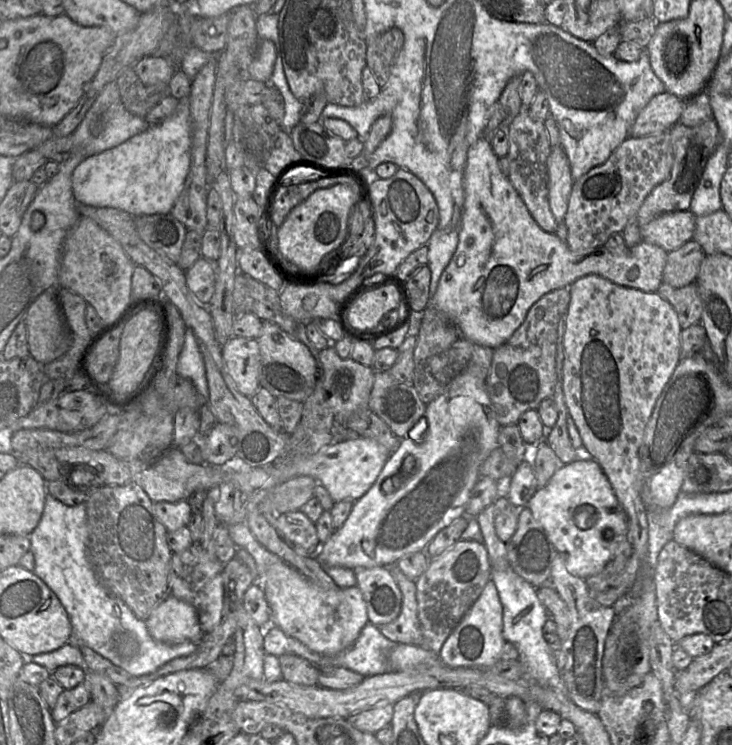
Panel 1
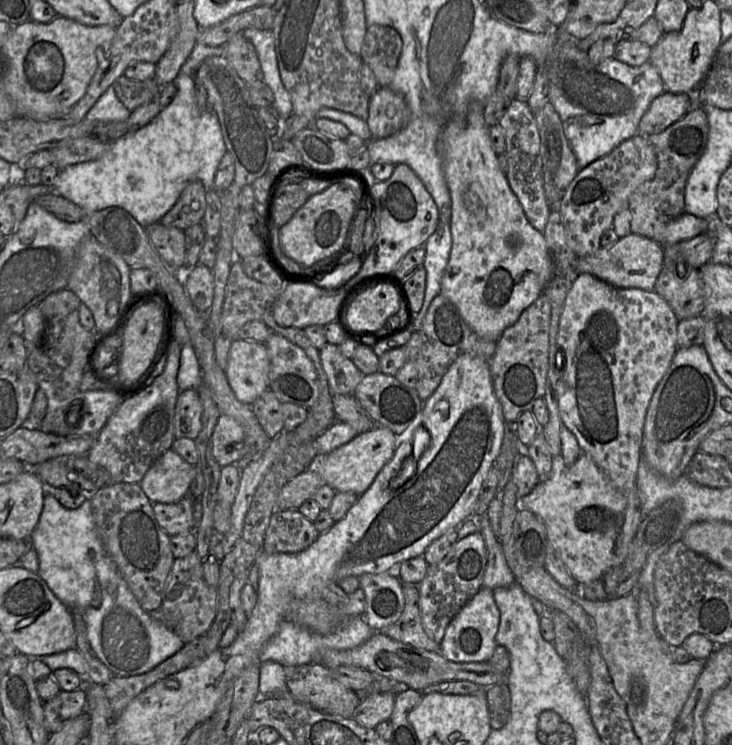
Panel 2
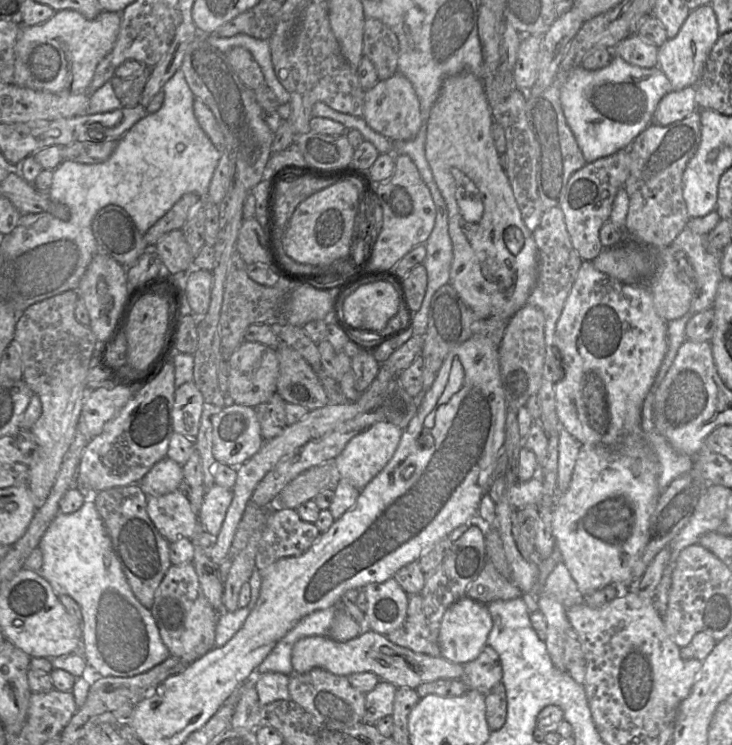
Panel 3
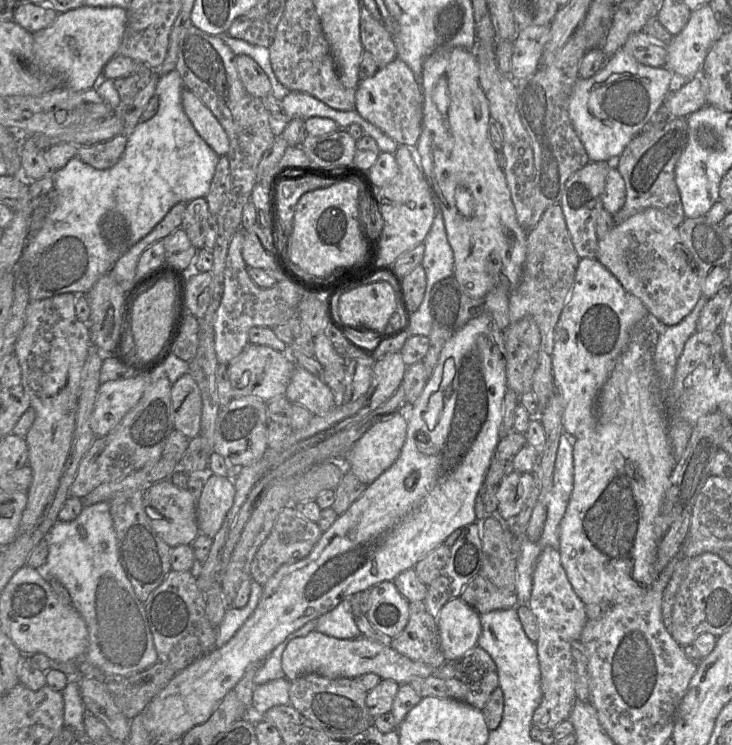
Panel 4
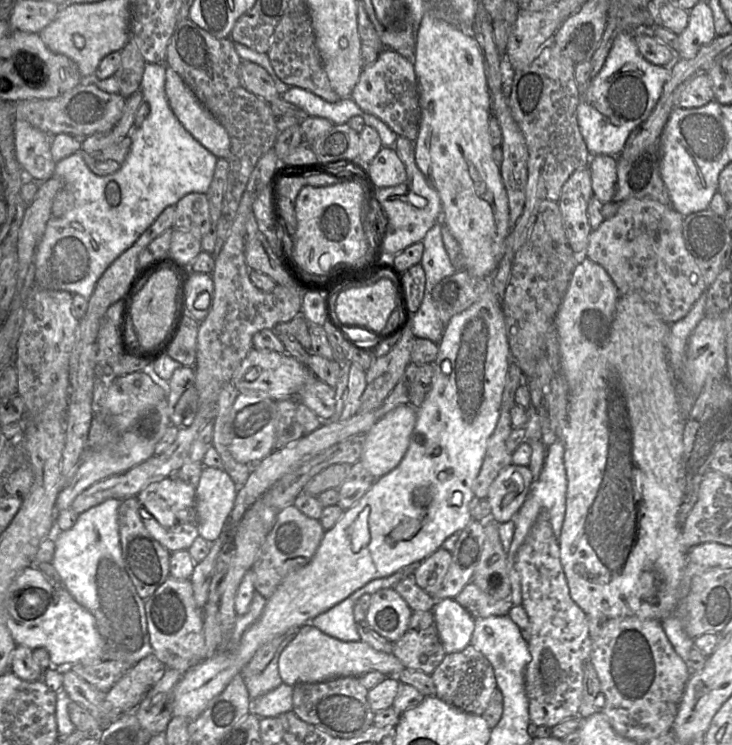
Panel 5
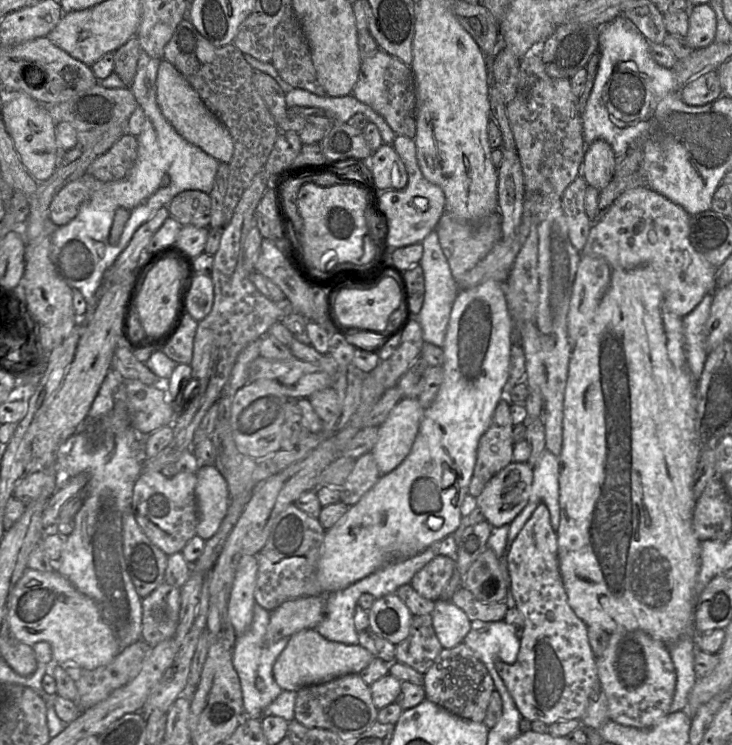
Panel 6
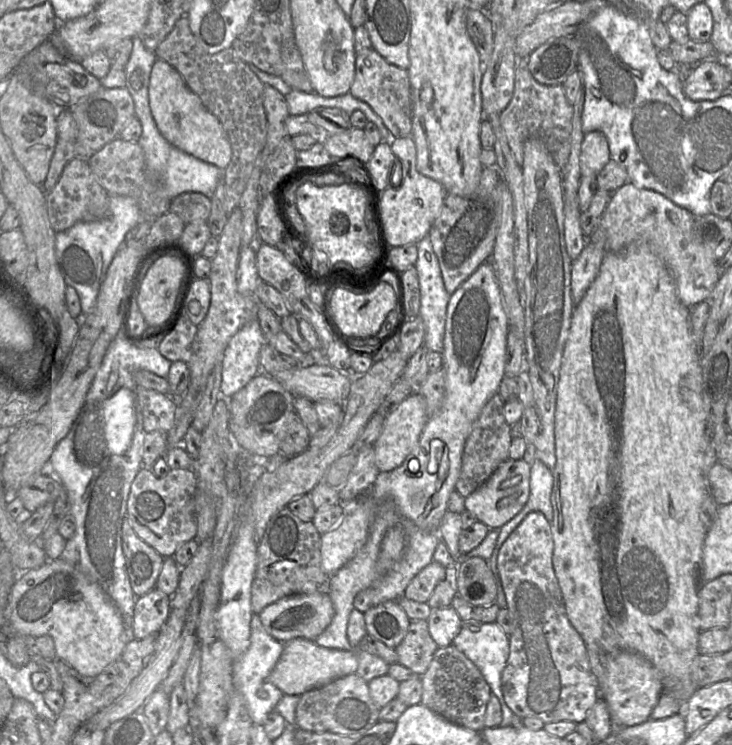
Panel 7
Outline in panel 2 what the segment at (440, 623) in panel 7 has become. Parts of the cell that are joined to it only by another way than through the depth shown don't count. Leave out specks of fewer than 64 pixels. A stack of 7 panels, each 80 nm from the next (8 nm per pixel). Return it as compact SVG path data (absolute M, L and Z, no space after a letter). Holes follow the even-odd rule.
M482 587L457 613L446 628L440 643L440 653L453 662L488 662L497 647L500 611L493 589Z

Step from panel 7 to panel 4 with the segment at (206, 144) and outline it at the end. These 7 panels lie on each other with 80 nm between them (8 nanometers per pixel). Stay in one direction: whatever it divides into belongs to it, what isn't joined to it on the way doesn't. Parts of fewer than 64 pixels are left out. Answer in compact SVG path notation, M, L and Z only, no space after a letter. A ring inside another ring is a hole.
M189 89L182 92L182 106L200 137L219 156L227 155L229 138L213 113Z

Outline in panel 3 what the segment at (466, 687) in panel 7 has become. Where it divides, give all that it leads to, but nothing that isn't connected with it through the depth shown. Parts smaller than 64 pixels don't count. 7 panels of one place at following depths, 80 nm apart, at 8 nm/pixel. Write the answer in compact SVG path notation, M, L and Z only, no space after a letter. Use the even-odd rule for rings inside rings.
M486 645L479 656L463 664L461 681L469 690L486 694L492 687L502 681L503 670L499 654Z

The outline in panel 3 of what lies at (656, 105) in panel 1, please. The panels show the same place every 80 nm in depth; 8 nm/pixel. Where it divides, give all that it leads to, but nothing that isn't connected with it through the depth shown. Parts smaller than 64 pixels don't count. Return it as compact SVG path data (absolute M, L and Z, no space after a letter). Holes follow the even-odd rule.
M687 86L679 90L672 89L659 101L652 122L666 126L682 120L698 108L696 86Z

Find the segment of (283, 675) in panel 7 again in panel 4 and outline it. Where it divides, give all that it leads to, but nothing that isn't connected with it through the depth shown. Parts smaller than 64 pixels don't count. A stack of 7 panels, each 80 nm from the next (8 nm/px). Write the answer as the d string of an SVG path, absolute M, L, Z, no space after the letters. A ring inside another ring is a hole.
M316 629L306 636L297 637L289 642L282 654L281 665L285 678L290 682L307 674L318 674L327 678L358 678L367 673L374 673L381 679L404 684L416 677L425 678L434 675L438 669L411 660L390 646L363 636L355 639L337 639Z

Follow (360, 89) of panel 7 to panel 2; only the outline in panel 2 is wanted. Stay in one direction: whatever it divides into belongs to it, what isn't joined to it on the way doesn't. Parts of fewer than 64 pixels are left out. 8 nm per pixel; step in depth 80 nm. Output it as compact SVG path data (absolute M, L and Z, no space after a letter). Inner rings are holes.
M379 86L369 97L366 119L373 138L385 138L403 129L410 120L404 95L389 86Z

